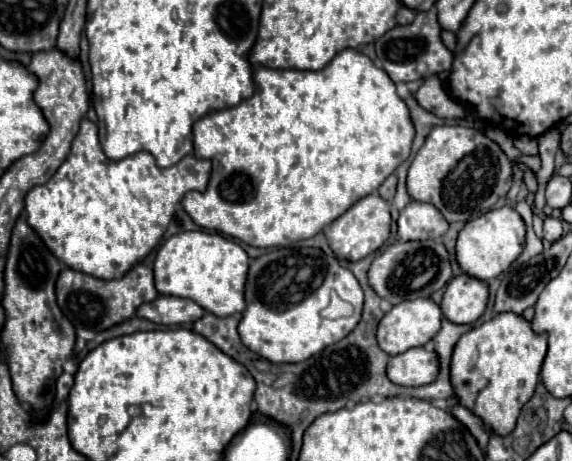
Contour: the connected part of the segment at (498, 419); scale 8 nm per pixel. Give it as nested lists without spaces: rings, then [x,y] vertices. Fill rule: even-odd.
[[[498,313],[494,319],[474,327],[472,331],[464,333],[454,349],[450,379],[456,391],[456,397],[464,407],[484,419],[484,423],[498,435],[508,435],[514,425],[522,405],[534,395],[534,389],[540,379],[540,367],[546,357],[546,333],[534,333],[532,325],[518,313]]]

